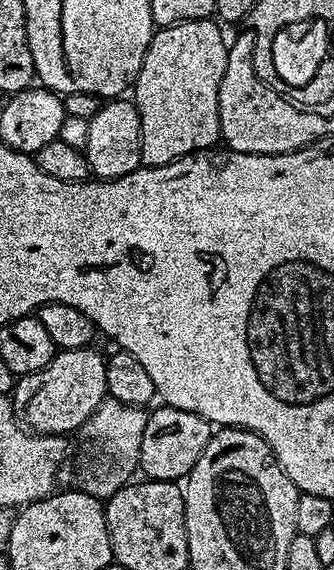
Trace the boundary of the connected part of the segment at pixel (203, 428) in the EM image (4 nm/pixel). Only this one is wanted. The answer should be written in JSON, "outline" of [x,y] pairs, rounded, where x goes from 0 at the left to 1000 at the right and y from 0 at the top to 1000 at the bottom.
{"outline":[[[479,711],[467,723],[443,728],[437,753],[425,753],[416,825],[434,826],[443,840],[548,842],[581,823],[593,802],[605,802],[638,761],[638,744],[602,728]]]}

